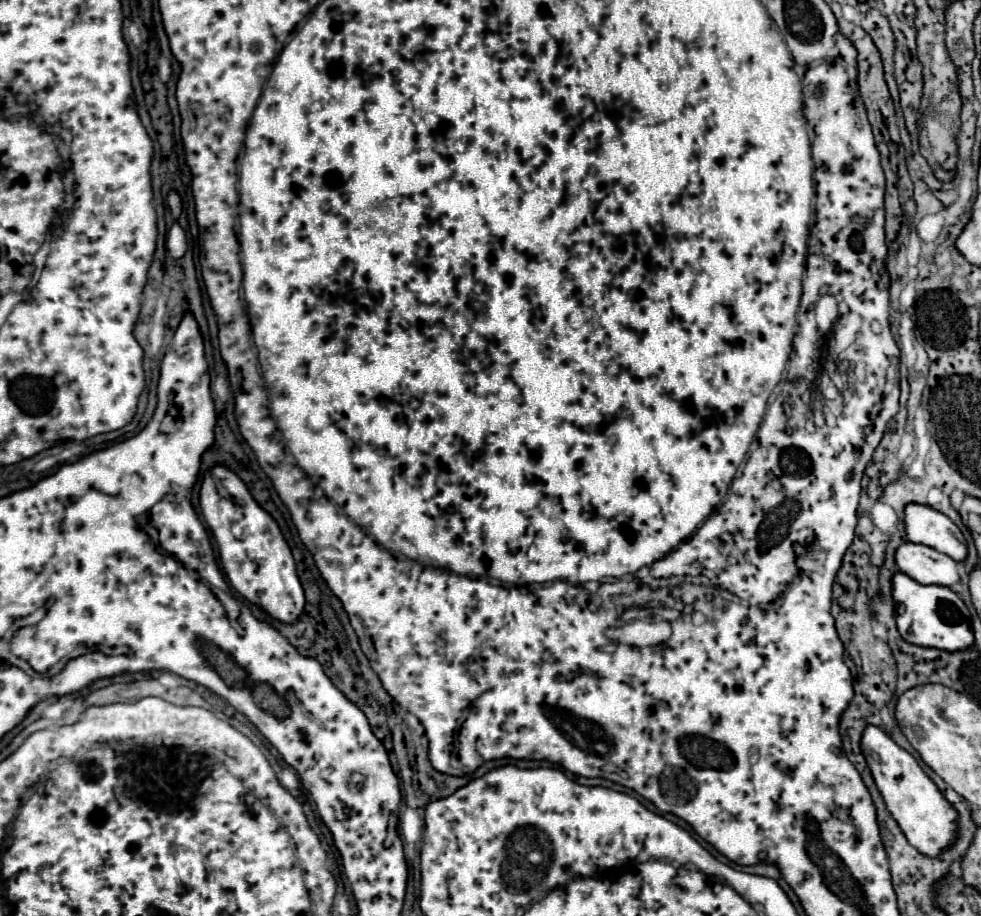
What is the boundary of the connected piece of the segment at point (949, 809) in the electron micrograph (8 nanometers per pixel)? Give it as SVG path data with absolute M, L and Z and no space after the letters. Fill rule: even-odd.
M874 725L866 727L864 731L862 753L868 761L868 767L874 775L874 781L884 797L888 811L900 825L910 845L926 857L938 857L944 849L948 849L948 845L954 845L958 811L946 801L936 783L922 771L918 761L908 751L898 747L880 727Z

